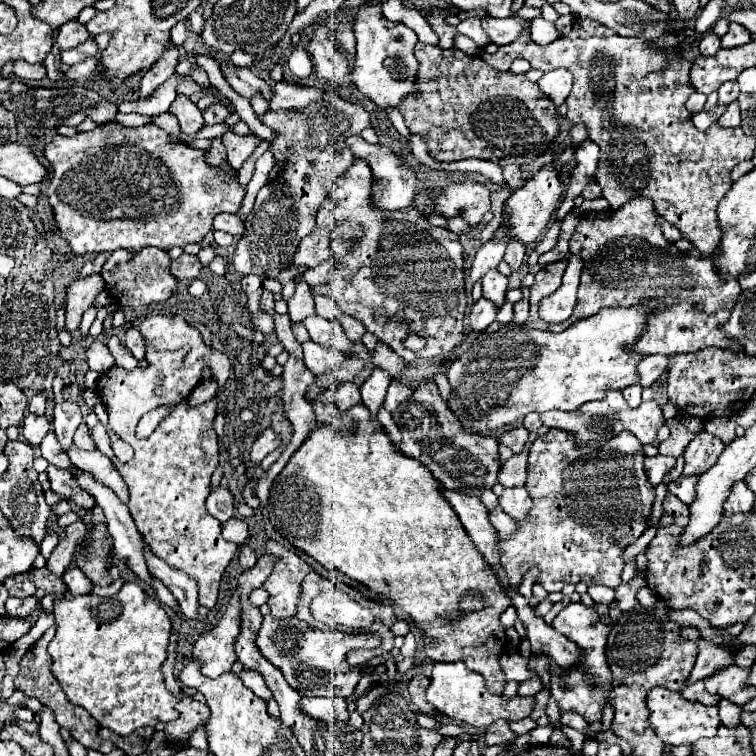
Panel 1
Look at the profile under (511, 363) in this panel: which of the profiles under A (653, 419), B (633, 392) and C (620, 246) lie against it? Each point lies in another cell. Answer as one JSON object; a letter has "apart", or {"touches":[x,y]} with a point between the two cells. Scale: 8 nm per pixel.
{"A":{"touches":[577,408]},"B":{"touches":[629,385]},"C":{"touches":[593,314]}}

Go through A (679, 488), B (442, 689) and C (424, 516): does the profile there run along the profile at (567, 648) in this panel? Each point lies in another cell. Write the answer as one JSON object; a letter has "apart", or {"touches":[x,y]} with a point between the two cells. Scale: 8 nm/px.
{"A":"apart","B":"apart","C":{"touches":[509,597]}}

